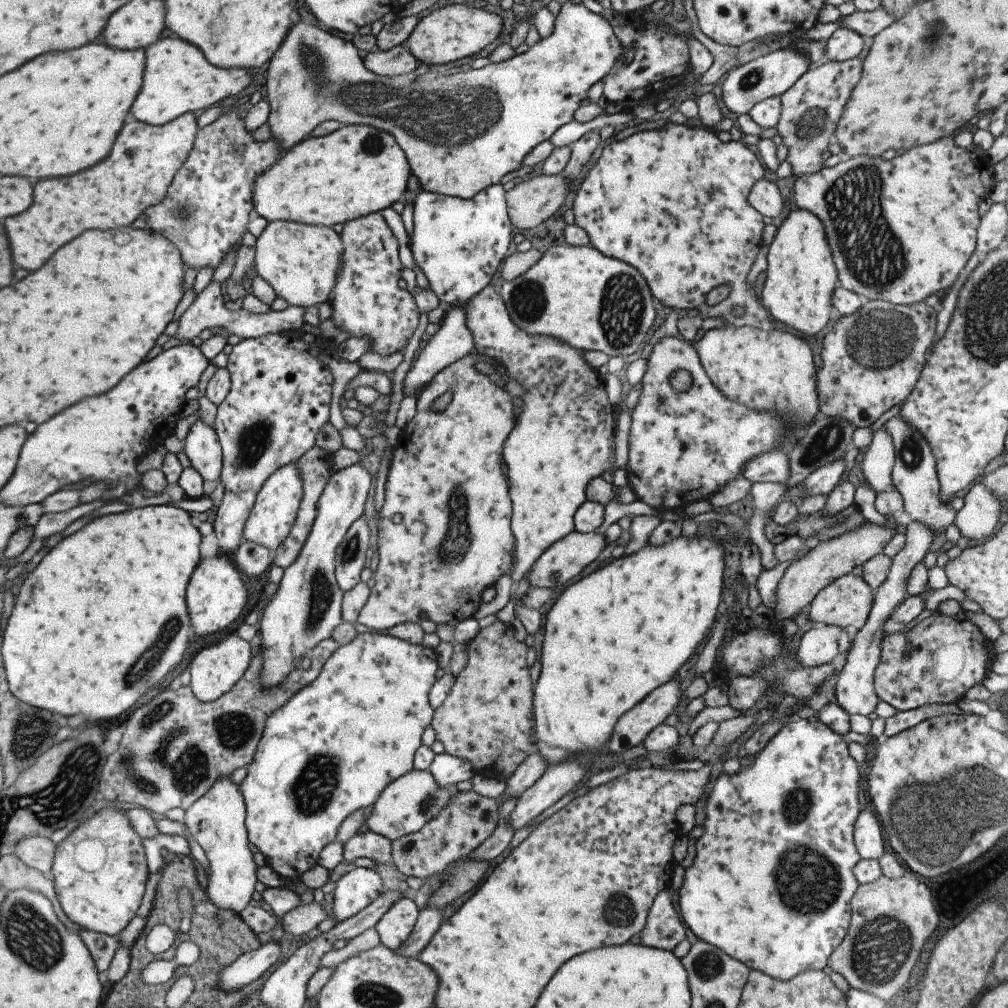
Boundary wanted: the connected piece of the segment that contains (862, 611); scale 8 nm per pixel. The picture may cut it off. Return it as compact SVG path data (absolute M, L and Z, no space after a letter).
M852 573L841 575L824 586L809 603L808 620L817 622L817 625L835 625L839 628L855 628L859 630L867 620L871 608L873 591L860 576Z

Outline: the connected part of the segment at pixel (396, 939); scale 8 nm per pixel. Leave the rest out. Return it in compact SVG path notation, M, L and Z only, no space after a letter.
M410 896L395 900L374 924L380 944L389 950L397 950L412 931L419 911Z

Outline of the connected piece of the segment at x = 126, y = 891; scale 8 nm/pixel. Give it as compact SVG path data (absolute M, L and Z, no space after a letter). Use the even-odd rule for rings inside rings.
M97 805L93 816L85 818L67 837L55 844L51 862L51 875L55 894L65 916L86 931L117 937L135 916L143 896L143 886L150 871L146 866L144 845L125 818L126 809Z

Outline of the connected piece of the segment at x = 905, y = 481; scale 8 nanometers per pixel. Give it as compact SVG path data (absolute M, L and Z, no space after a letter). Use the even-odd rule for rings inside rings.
M897 415L889 418L882 426L893 444L895 460L891 470L891 482L892 487L901 495L904 511L912 521L921 522L929 530L933 530L934 535L940 533L949 526L956 512L951 510L950 506L947 510L947 504L939 500L935 458L931 454L929 444L919 432L915 432L915 428L911 428Z

